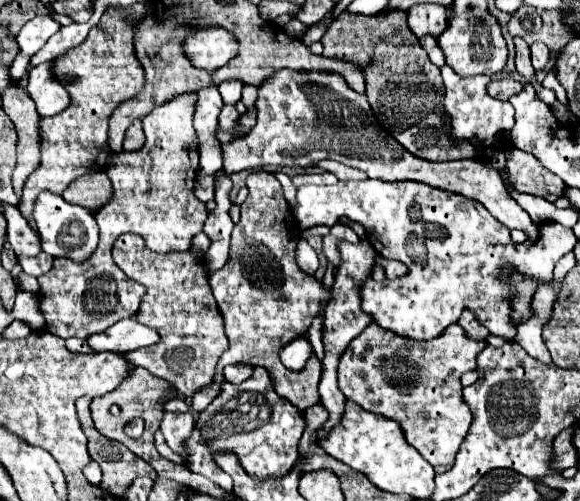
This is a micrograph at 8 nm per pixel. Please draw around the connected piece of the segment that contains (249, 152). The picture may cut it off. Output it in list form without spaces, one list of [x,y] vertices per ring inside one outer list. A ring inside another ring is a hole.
[[[279,69],[259,85],[257,125],[245,139],[223,145],[223,171],[235,173],[263,165],[311,167],[319,159],[333,159],[385,181],[421,181],[437,189],[477,199],[509,229],[521,229],[529,241],[537,241],[541,225],[507,193],[499,173],[477,161],[421,161],[397,143],[373,117],[365,93],[349,89],[341,75],[329,71]]]

